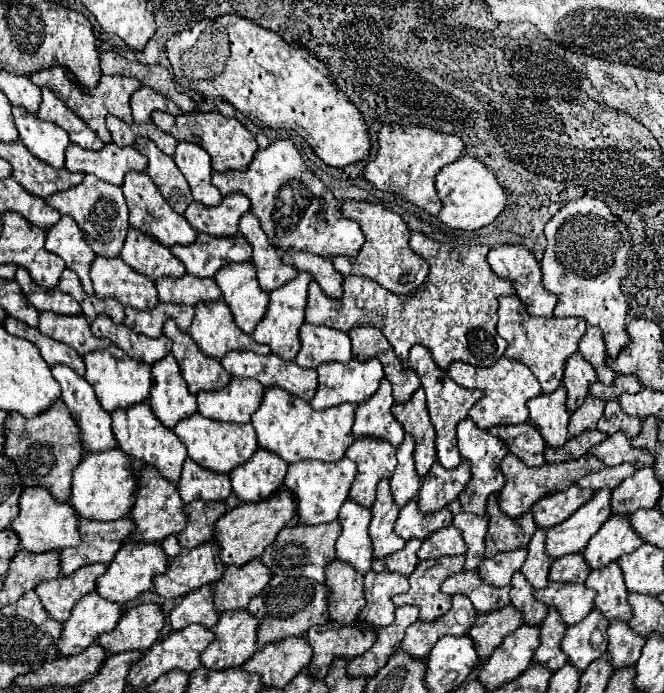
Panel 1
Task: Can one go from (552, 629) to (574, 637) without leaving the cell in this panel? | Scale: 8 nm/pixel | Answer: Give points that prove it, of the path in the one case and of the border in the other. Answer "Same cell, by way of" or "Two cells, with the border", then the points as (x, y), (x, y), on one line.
Two cells, with the border (566, 627), (564, 638), (563, 640), (561, 640), (561, 650), (567, 655), (567, 663)

